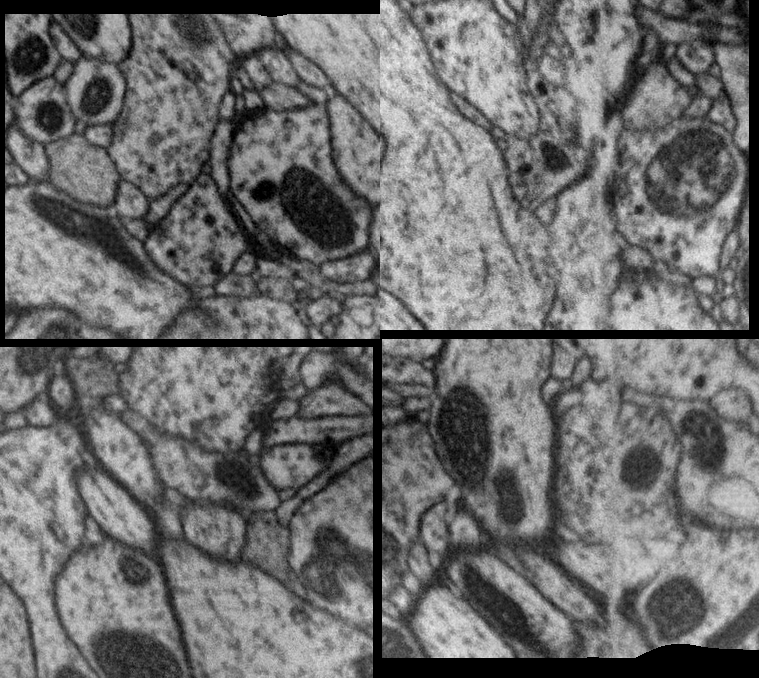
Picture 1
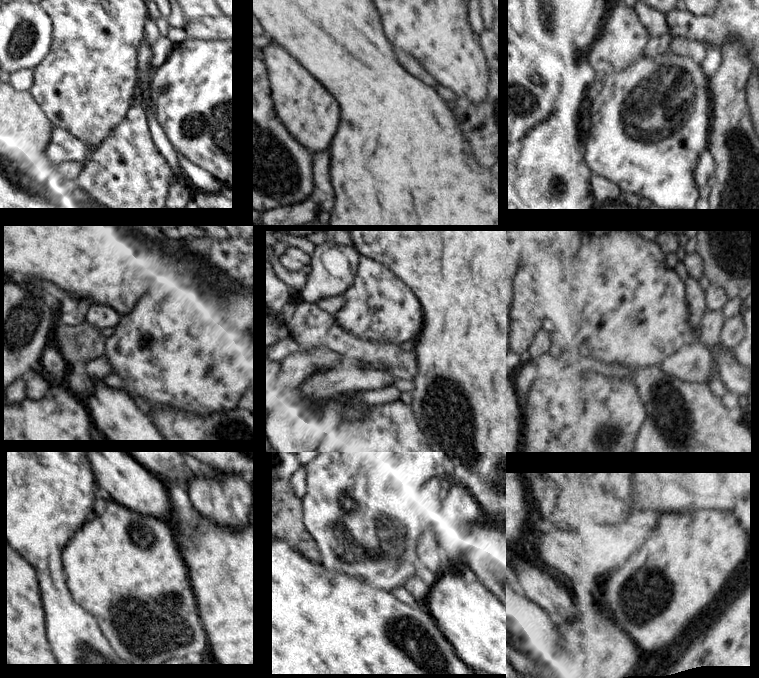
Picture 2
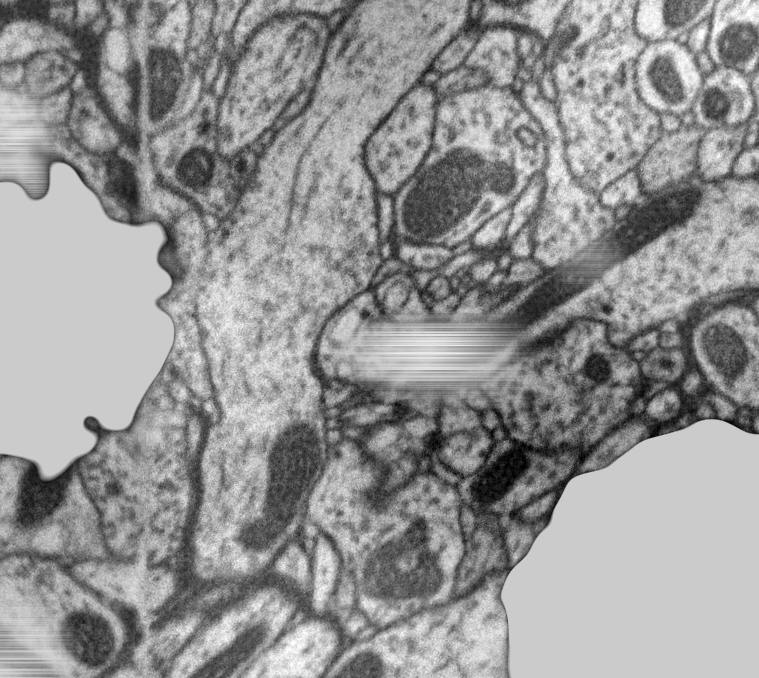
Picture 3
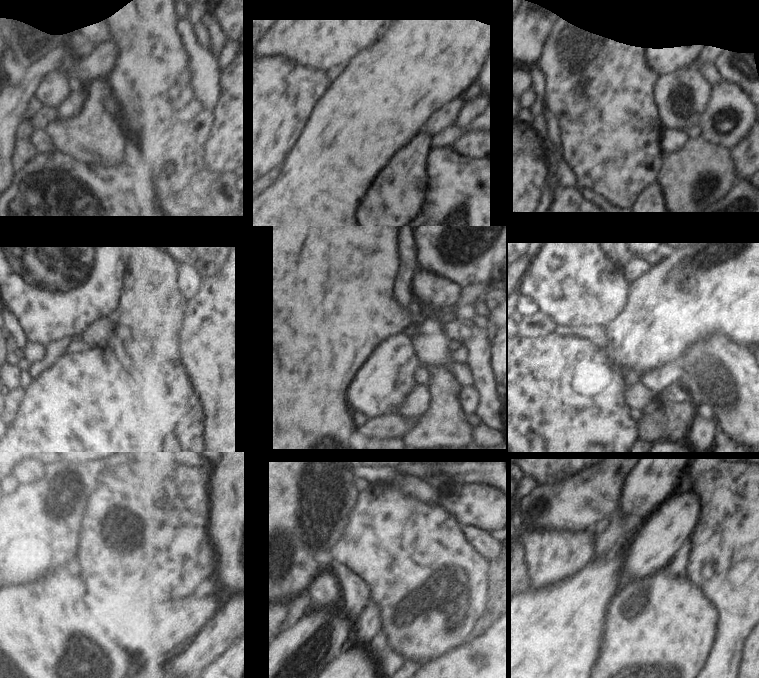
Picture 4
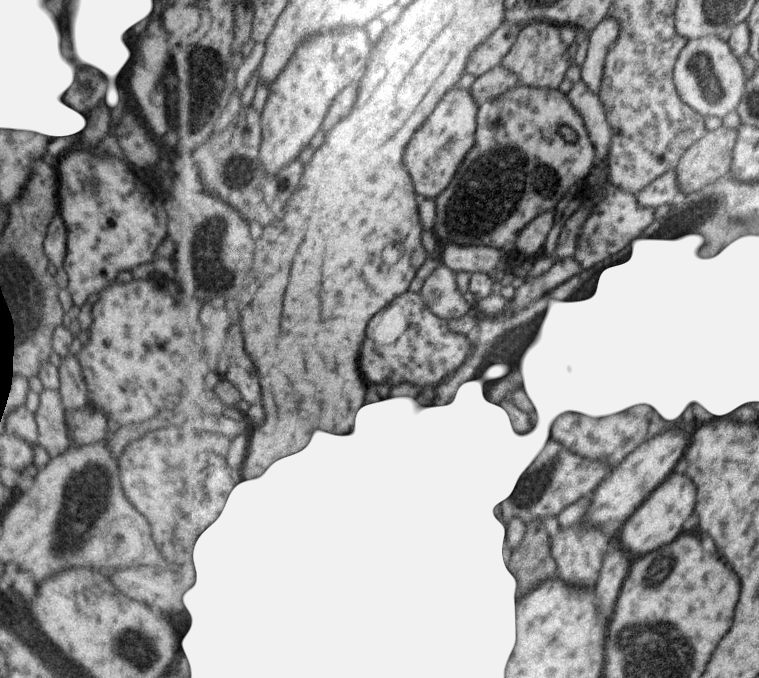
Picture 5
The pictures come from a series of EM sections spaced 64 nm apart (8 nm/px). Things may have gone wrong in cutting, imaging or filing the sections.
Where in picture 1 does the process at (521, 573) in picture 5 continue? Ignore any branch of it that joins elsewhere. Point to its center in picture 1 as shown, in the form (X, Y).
(267, 544)

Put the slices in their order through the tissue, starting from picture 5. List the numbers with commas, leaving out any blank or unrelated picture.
5, 3, 2, 1, 4

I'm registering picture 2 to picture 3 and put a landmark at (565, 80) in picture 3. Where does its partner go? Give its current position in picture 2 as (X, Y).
(121, 34)

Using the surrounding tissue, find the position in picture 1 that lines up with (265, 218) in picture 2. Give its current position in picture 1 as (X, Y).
(317, 271)

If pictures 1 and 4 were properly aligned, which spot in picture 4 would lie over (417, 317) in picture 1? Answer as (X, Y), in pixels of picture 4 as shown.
(360, 362)

